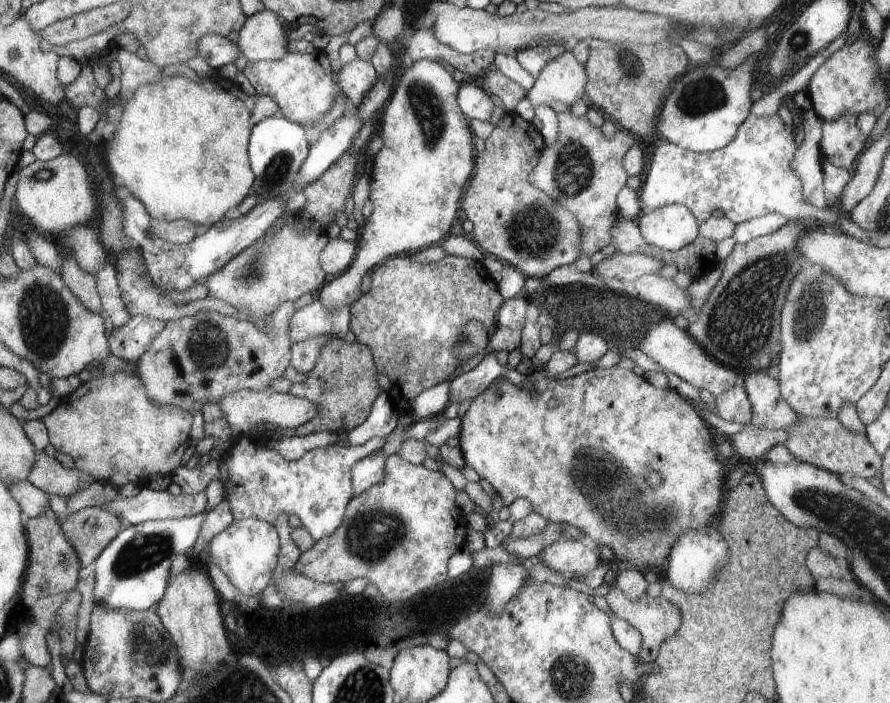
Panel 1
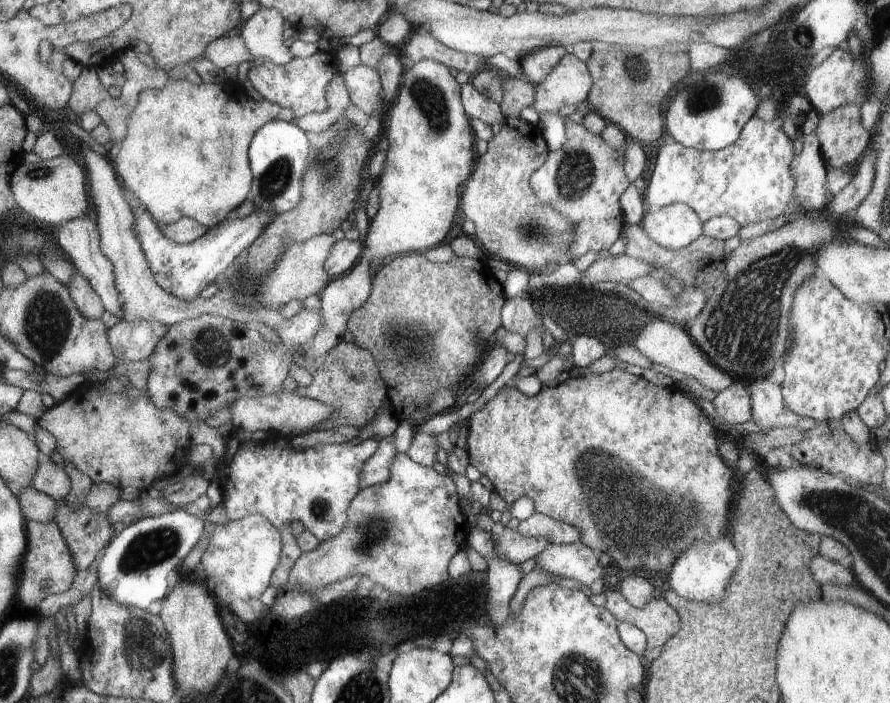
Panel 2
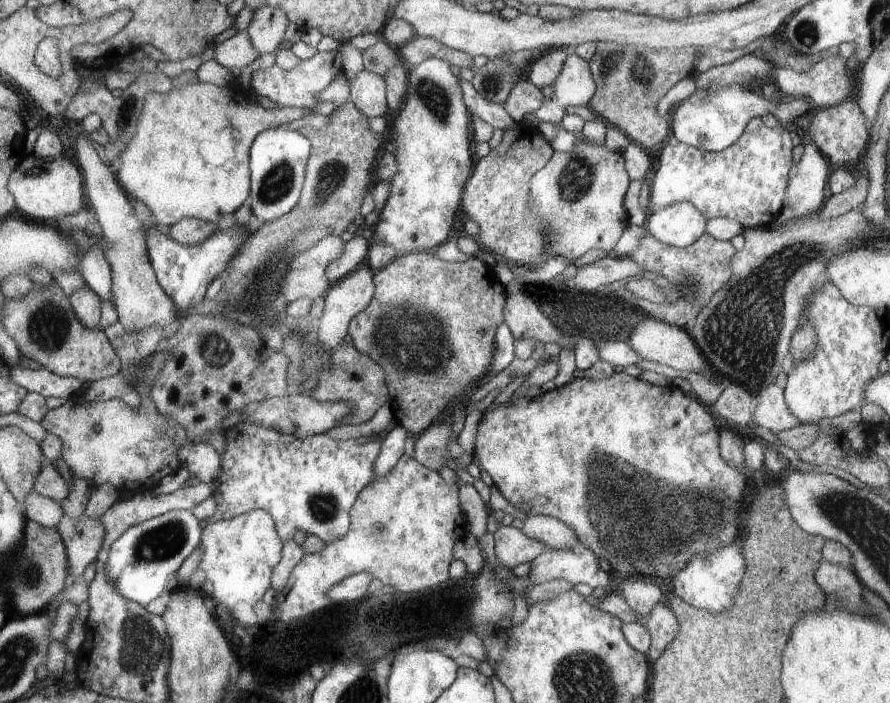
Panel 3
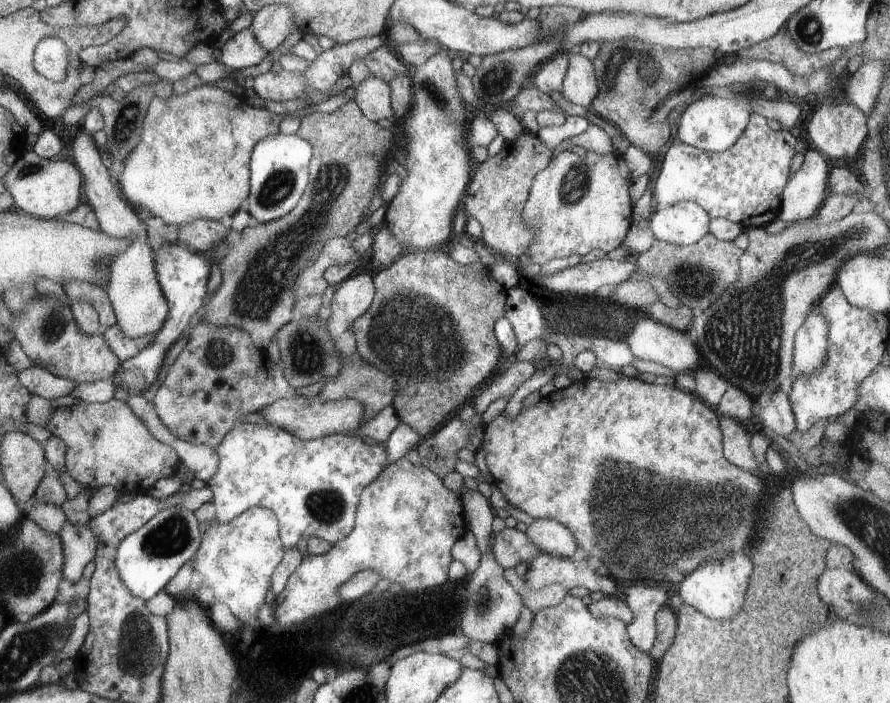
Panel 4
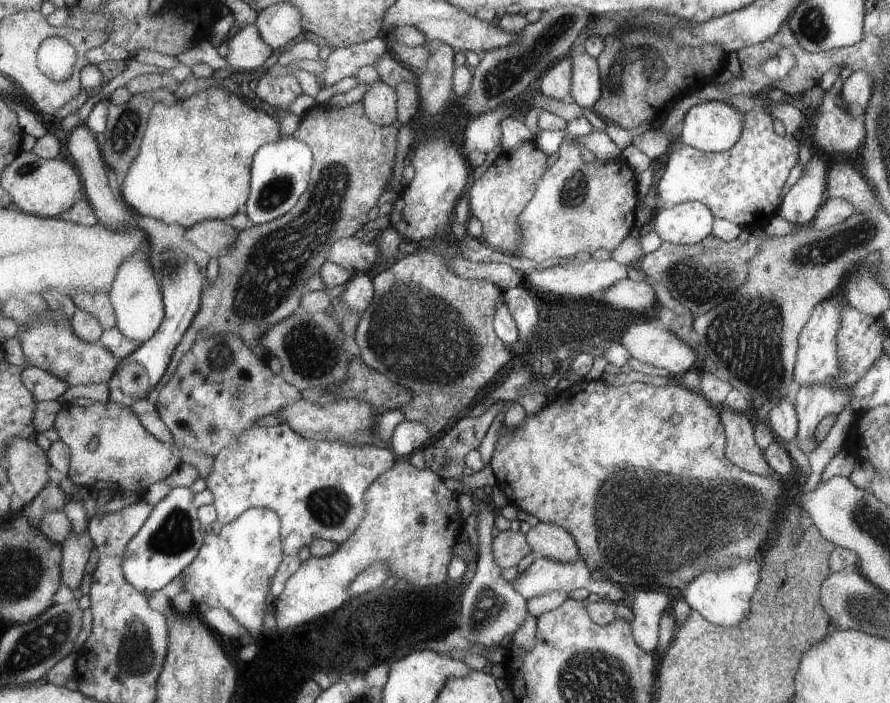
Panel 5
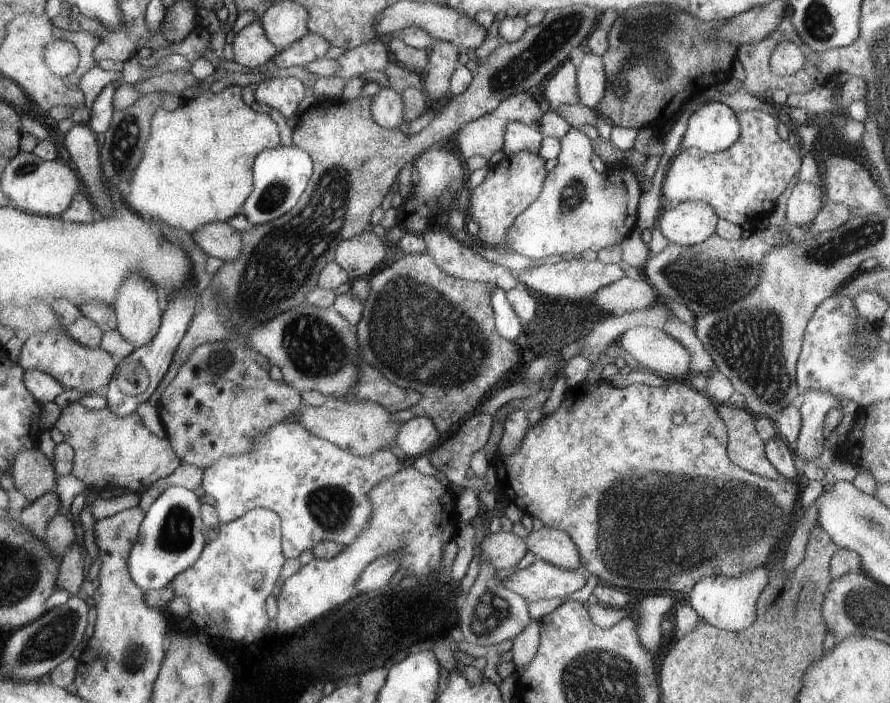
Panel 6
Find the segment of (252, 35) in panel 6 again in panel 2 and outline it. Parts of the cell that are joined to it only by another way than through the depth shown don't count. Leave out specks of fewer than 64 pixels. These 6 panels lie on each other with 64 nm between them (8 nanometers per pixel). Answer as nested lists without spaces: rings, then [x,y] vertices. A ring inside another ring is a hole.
[[[241,36],[219,38],[219,40],[211,42],[205,52],[207,52],[205,60],[213,62],[217,68],[225,68],[225,66],[231,66],[231,64],[237,66],[237,64],[243,64],[245,60],[253,58]]]

